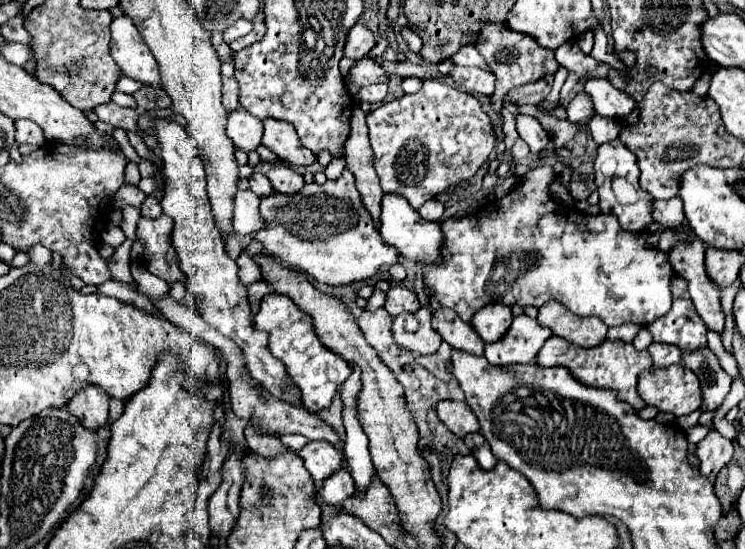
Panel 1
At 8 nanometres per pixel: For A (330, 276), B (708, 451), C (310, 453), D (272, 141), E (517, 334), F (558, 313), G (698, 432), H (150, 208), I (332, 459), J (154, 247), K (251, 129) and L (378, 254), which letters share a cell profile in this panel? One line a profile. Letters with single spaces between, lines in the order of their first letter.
A L
B
C I
D
E
F
G
H
J
K

